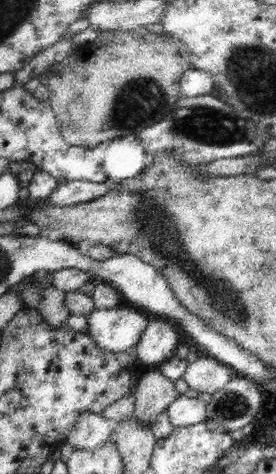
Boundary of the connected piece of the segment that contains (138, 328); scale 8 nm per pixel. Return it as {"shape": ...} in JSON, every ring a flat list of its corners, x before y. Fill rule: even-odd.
{"shape":[[94,309,86,314,87,334,102,351,120,353,136,345,152,319,137,309]]}

